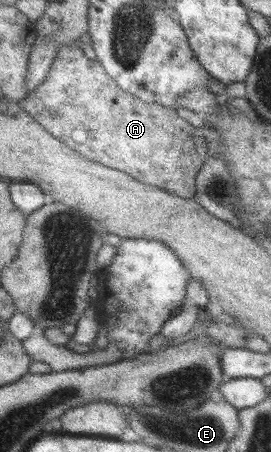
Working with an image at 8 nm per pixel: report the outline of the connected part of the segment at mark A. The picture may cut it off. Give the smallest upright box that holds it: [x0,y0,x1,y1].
[19,44,210,199]

